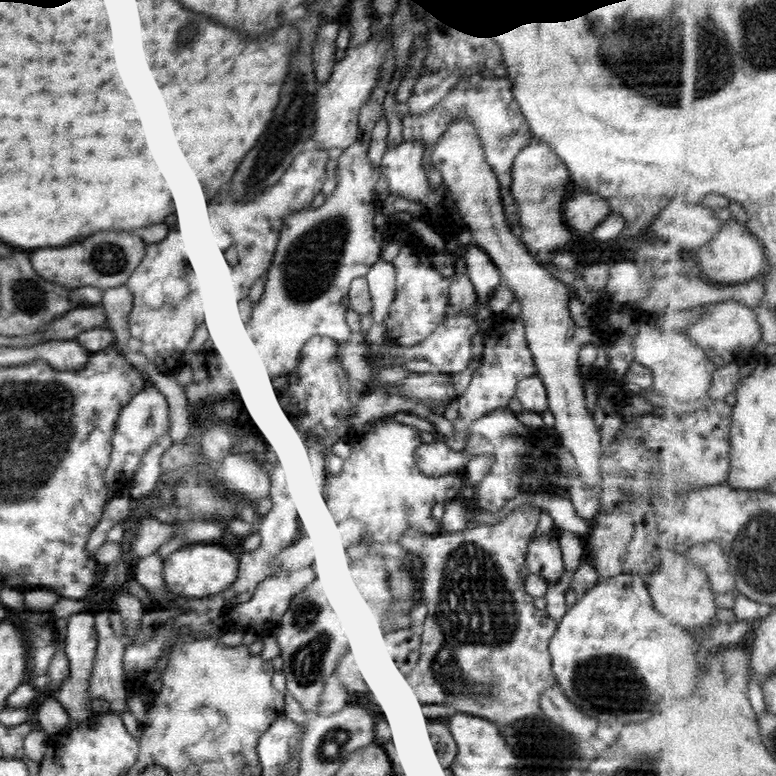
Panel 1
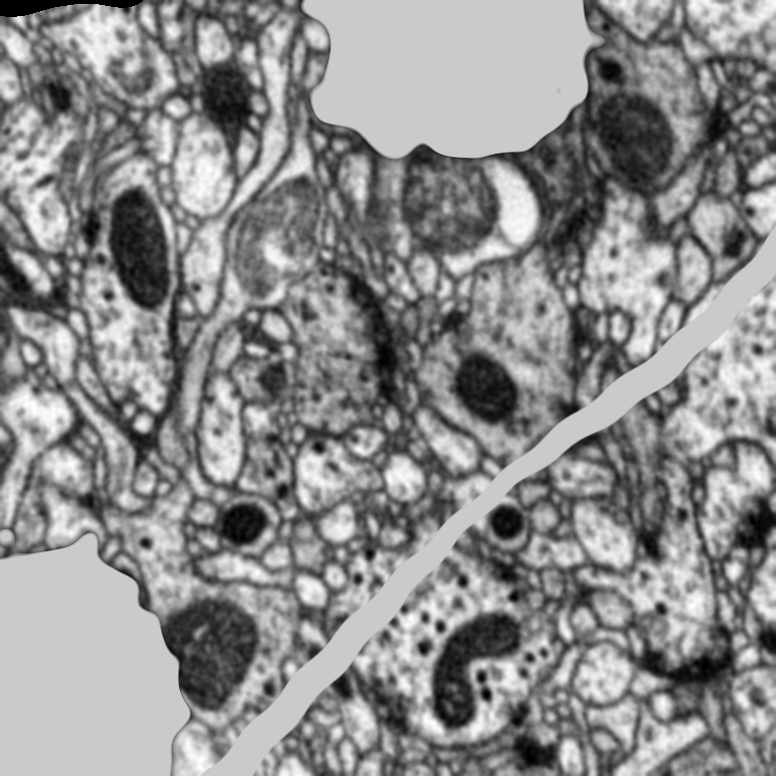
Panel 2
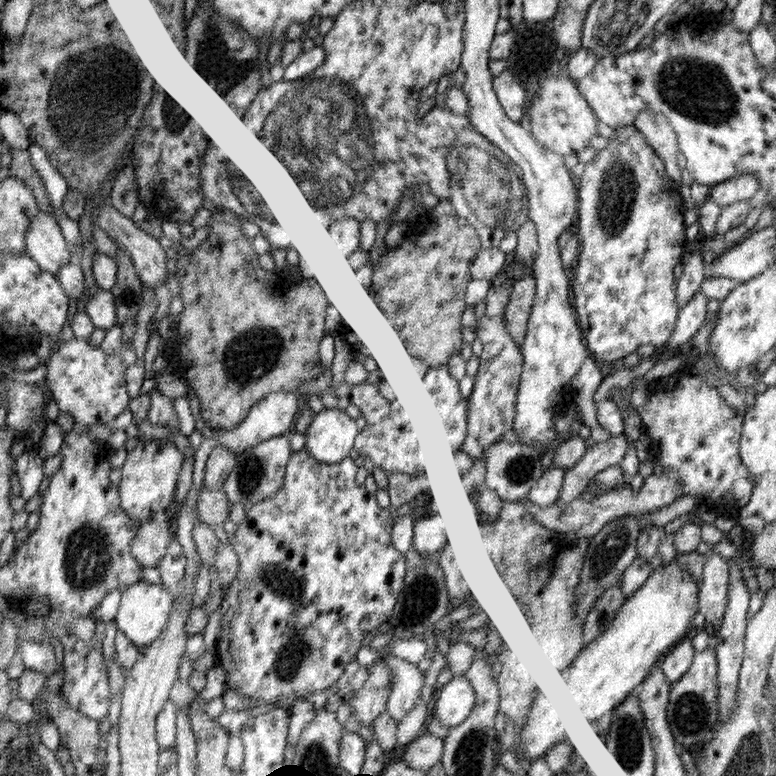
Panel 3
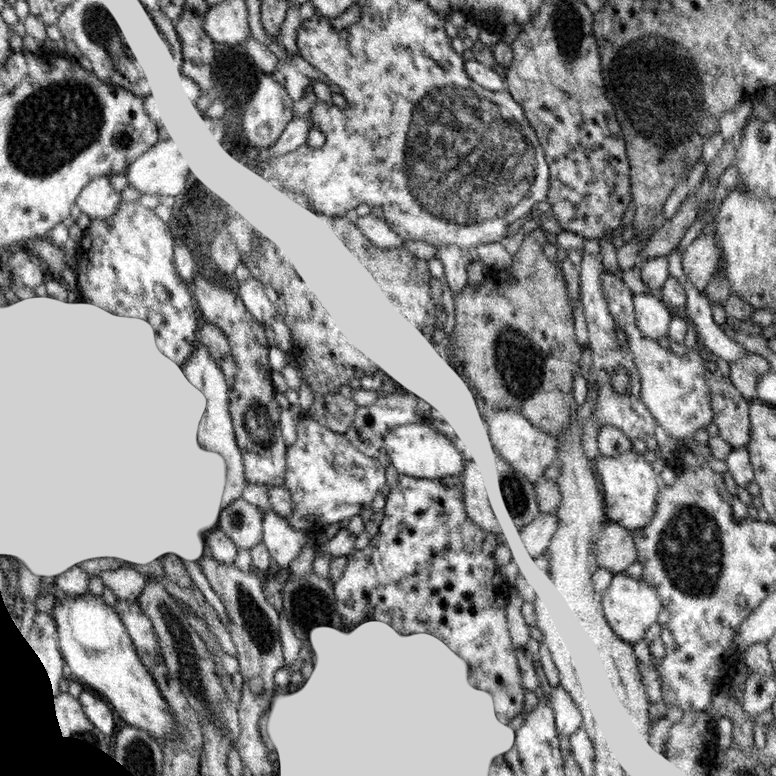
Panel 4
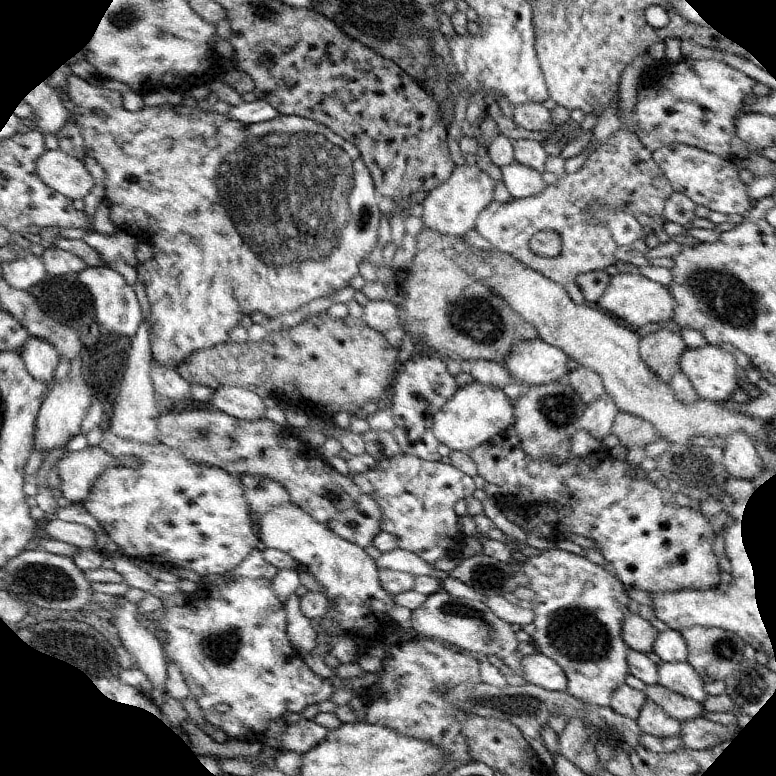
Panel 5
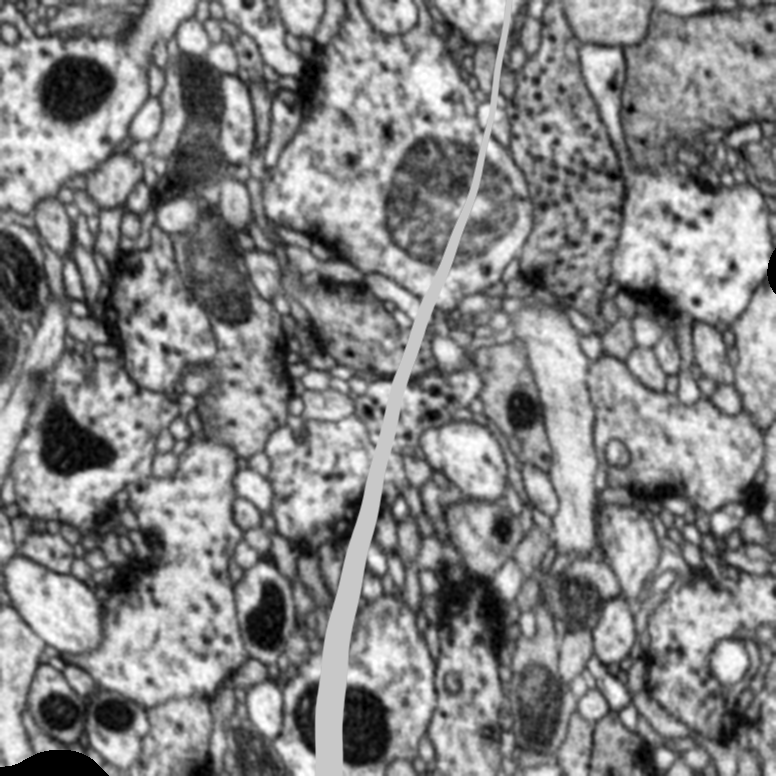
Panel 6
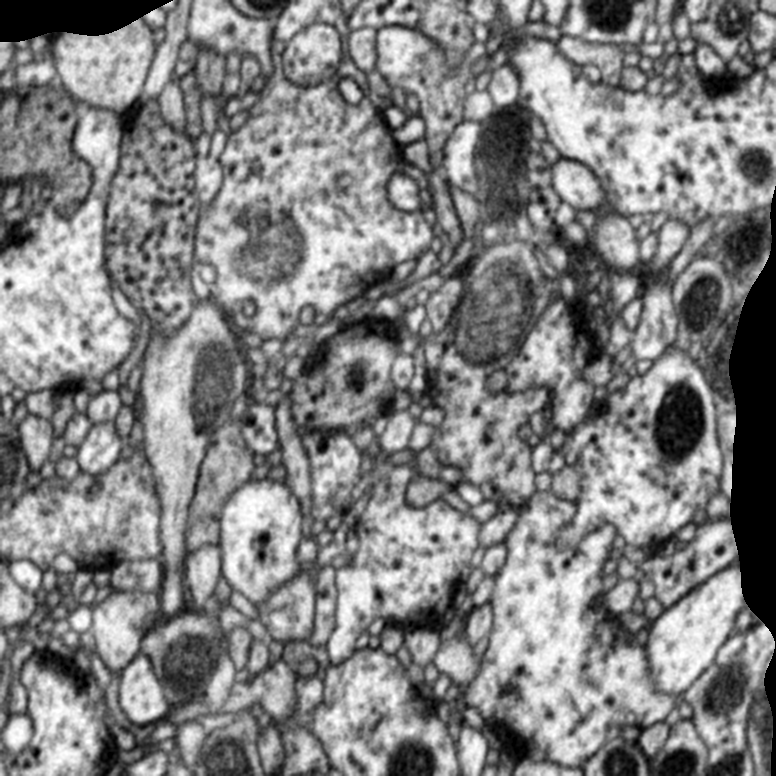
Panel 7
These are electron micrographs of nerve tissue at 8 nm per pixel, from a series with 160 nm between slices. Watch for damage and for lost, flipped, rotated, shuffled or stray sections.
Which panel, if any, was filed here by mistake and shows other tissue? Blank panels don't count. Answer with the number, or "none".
1

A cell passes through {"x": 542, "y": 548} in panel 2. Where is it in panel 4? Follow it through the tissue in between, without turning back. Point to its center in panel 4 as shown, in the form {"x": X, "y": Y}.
{"x": 533, "y": 539}

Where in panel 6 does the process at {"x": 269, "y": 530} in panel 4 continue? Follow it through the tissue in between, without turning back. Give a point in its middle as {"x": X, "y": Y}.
{"x": 253, "y": 487}

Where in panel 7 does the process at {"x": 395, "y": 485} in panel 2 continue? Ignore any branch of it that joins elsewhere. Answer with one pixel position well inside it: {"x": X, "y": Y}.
{"x": 262, "y": 526}

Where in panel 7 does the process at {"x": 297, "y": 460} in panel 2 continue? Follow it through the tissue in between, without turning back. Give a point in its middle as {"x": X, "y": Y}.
{"x": 410, "y": 562}

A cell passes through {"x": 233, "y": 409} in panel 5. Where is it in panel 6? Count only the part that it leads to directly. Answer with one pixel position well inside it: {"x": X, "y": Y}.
{"x": 263, "y": 271}

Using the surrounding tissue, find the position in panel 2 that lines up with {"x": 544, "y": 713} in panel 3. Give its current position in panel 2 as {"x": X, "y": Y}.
{"x": 180, "y": 755}

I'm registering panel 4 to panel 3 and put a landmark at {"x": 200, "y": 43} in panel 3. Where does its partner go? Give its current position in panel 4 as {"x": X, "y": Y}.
{"x": 575, "y": 55}

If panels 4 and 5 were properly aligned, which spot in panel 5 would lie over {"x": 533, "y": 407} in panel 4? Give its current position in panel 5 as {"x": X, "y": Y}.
{"x": 507, "y": 324}

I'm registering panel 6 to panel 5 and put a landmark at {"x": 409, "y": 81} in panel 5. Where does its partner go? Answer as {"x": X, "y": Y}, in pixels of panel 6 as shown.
{"x": 628, "y": 200}

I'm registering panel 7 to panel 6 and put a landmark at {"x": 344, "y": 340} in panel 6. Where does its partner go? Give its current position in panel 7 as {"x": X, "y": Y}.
{"x": 371, "y": 386}

